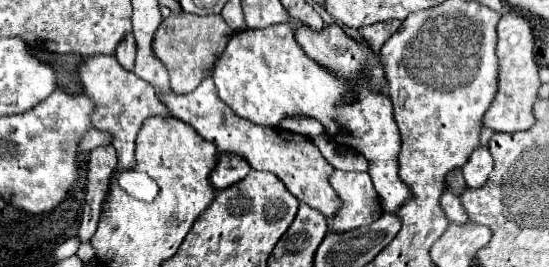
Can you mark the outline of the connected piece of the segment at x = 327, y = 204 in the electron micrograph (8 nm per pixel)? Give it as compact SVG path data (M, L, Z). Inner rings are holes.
M204 78L198 90L190 94L182 96L168 92L158 98L168 106L174 118L190 124L206 142L214 142L218 154L230 152L244 158L252 170L272 172L284 182L292 196L296 196L310 208L322 212L328 222L330 216L334 216L334 212L338 210L338 204L342 204L342 200L338 200L338 194L334 192L334 188L330 188L328 182L330 172L334 172L334 166L320 154L320 150L312 144L310 138L282 128L262 128L250 120L234 116L234 112L222 100L218 100L218 92L214 88L212 78Z

